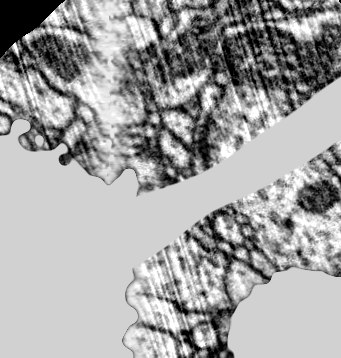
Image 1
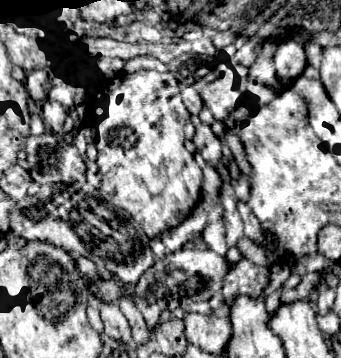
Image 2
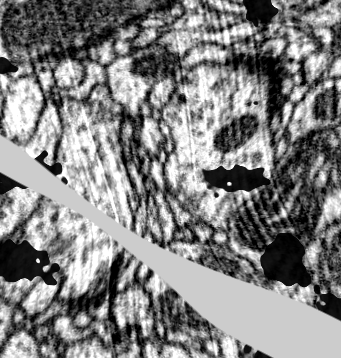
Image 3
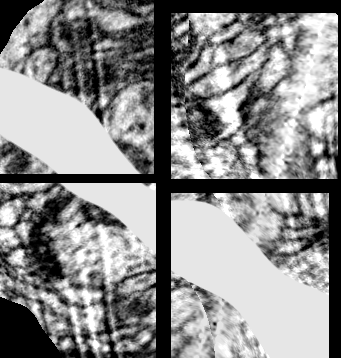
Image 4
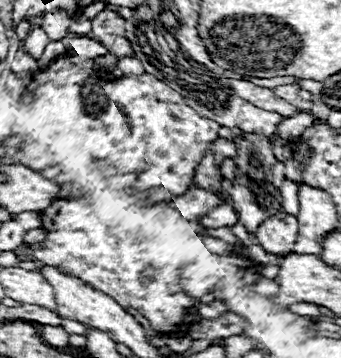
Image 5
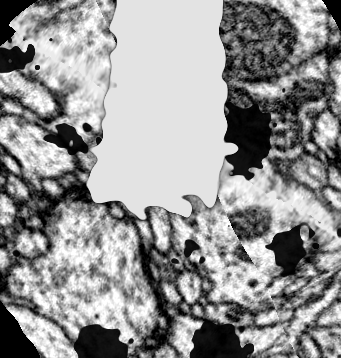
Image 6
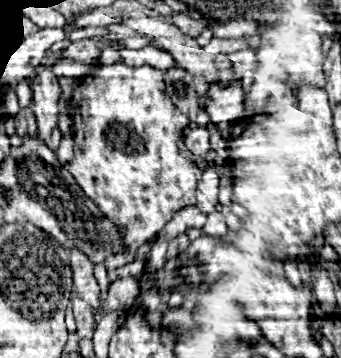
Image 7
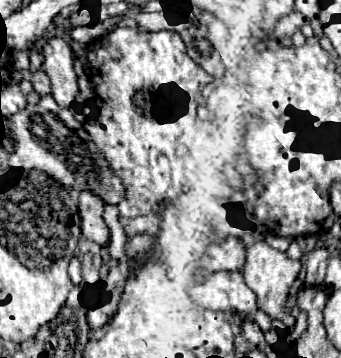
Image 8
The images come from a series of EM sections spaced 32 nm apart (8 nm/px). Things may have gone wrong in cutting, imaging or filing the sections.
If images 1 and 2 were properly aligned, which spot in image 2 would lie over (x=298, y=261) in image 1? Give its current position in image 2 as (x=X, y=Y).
(x=162, y=94)

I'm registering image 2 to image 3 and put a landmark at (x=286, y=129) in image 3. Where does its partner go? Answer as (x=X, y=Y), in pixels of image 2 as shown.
(x=82, y=165)

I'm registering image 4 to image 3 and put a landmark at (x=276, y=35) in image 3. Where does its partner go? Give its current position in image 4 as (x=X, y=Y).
(x=14, y=265)

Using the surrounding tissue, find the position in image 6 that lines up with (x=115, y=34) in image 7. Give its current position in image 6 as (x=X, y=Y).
(x=311, y=285)

